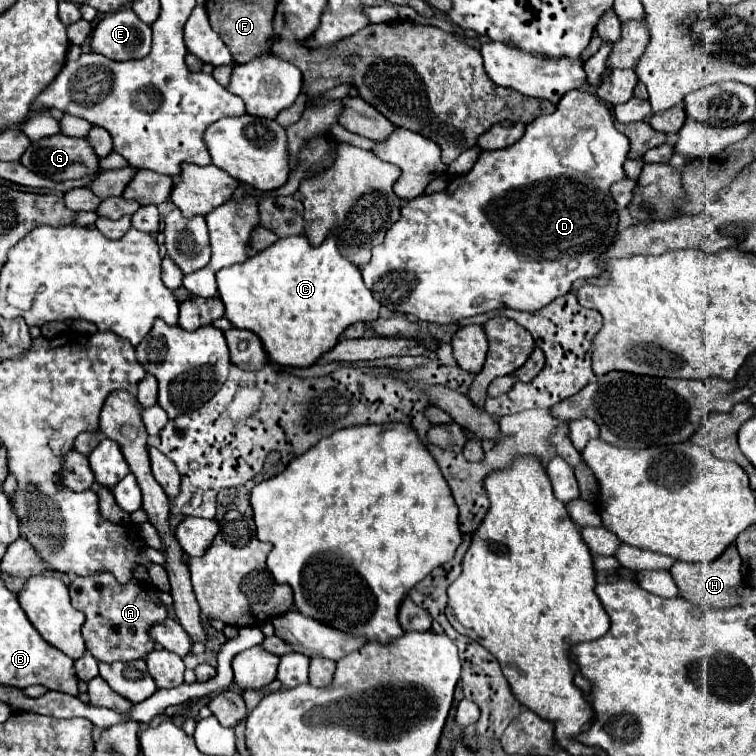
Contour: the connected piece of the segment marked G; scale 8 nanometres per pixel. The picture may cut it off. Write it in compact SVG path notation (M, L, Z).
M55 134L51 138L43 138L39 142L33 142L27 152L21 158L21 164L29 168L31 172L49 178L53 182L65 182L65 180L81 180L85 176L95 176L101 172L99 168L99 156L95 154L93 146L87 138L69 138L65 134Z

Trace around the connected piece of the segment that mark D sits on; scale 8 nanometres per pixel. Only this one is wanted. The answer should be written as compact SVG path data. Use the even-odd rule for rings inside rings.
M571 90L567 92L557 110L549 116L539 116L537 120L533 120L527 130L525 136L515 142L511 148L503 148L503 150L495 150L495 152L481 152L477 164L473 166L473 170L467 176L459 176L455 186L449 186L445 192L441 194L431 194L431 196L419 196L413 198L411 202L407 202L401 208L401 218L387 230L385 240L373 248L373 256L371 260L363 266L361 274L363 274L363 282L365 286L371 290L371 294L375 296L375 300L379 304L383 304L385 308L389 308L391 312L403 312L403 314L411 314L423 322L435 322L435 324L453 324L461 318L467 316L475 316L475 314L483 314L489 310L497 310L497 308L513 308L513 310L539 310L543 306L547 306L551 300L567 294L573 286L575 280L579 278L591 278L599 274L597 268L597 256L601 252L605 252L605 248L609 246L615 230L617 230L617 214L615 214L615 202L609 194L609 188L613 182L623 180L625 172L623 172L623 162L627 158L629 152L629 140L625 134L621 134L615 126L613 126L613 116L607 108L605 102L601 102L597 96L589 94L589 92L581 92L581 90ZM581 128L593 128L597 134L595 138L589 142L591 146L591 156L593 156L593 166L585 168L585 170L573 170L567 168L563 164L563 158L569 150L571 140L575 138L575 134Z

